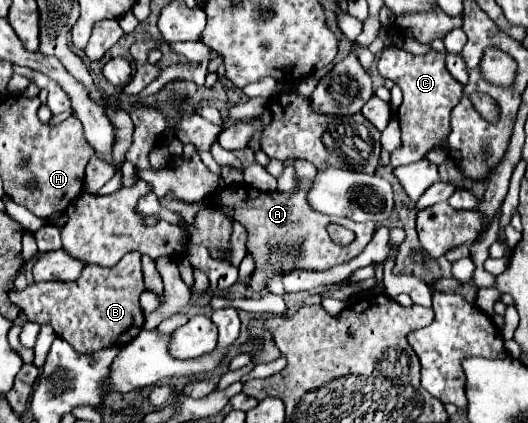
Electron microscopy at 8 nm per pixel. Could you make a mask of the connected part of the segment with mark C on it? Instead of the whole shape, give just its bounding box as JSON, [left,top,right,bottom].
[377,47,463,167]

